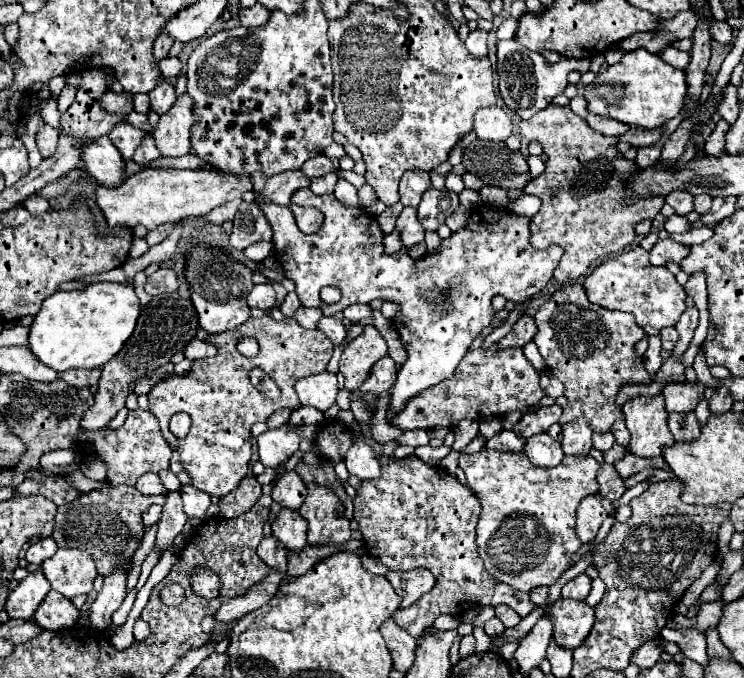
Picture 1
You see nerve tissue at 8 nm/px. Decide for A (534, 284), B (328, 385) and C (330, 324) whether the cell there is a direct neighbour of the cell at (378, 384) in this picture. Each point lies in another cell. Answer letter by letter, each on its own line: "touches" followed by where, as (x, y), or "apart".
A: touches (394, 381)
B: apart
C: apart

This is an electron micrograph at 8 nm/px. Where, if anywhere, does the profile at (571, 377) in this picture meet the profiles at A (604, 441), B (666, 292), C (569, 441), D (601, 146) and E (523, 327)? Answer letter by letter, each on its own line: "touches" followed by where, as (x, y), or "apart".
A: touches (601, 432)
B: touches (612, 310)
C: touches (580, 417)
D: touches (569, 282)
E: touches (536, 328)

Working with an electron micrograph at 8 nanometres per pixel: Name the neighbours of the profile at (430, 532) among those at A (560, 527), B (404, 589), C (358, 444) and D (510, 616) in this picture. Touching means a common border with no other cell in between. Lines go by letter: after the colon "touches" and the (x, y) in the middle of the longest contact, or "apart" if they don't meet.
A: touches (481, 558)
B: touches (424, 593)
C: touches (375, 476)
D: touches (510, 607)

